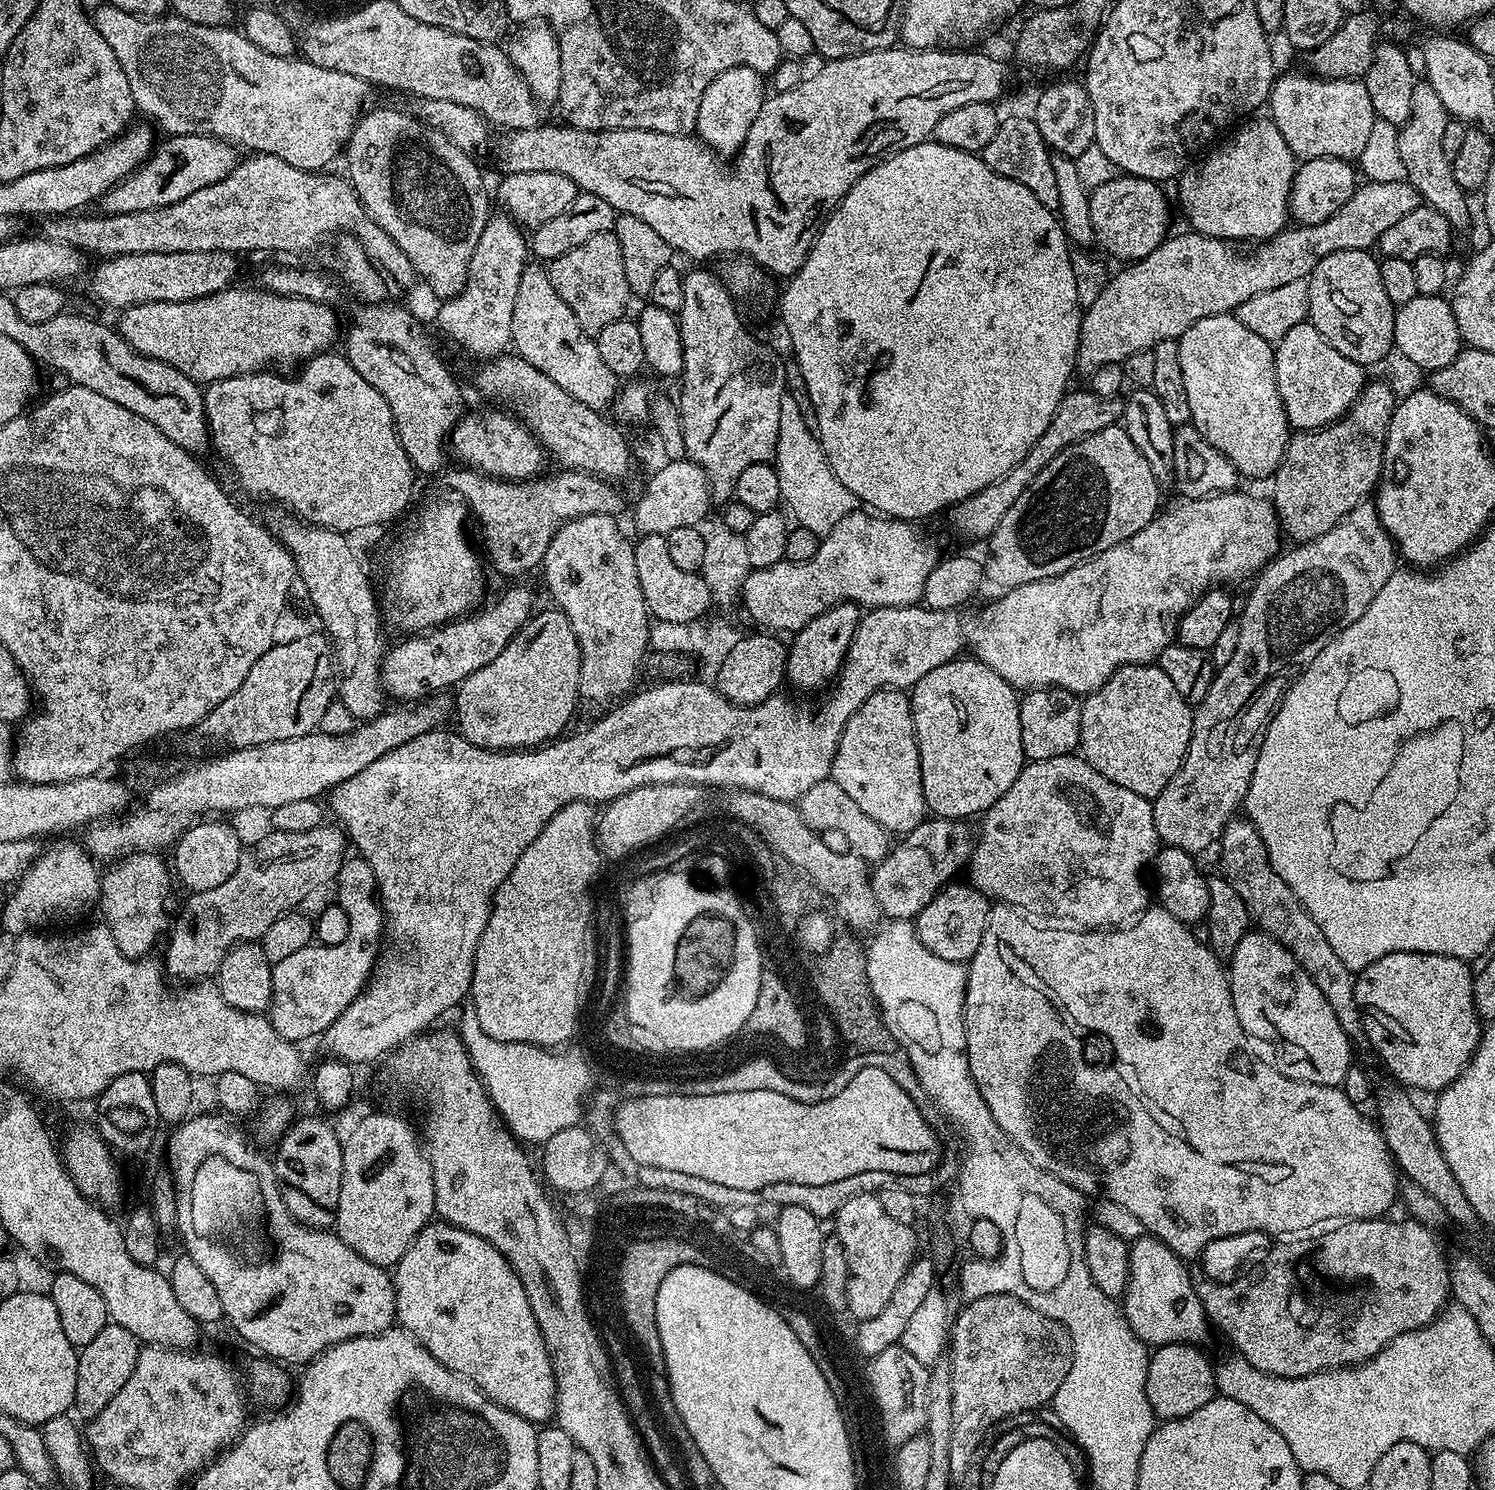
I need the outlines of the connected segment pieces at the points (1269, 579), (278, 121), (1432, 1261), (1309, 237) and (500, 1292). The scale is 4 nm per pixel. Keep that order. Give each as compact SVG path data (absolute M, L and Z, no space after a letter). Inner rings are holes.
M1365 502L1354 506L1354 510L1350 510L1350 514L1346 514L1346 518L1342 518L1329 532L1322 534L1316 540L1301 543L1299 546L1292 546L1289 552L1287 550L1281 551L1276 559L1269 562L1259 575L1255 577L1254 583L1256 585L1253 586L1252 593L1249 594L1248 601L1244 604L1244 613L1241 616L1239 613L1238 616L1238 623L1240 625L1238 650L1234 650L1234 658L1230 658L1230 662L1226 662L1226 666L1219 668L1215 675L1213 675L1212 685L1204 701L1195 705L1192 717L1190 746L1184 759L1184 765L1178 770L1178 774L1174 774L1174 778L1168 783L1166 790L1162 790L1162 794L1158 794L1153 801L1152 813L1154 814L1156 834L1159 841L1165 847L1199 854L1199 852L1204 851L1208 846L1212 845L1213 847L1219 841L1225 826L1243 807L1243 802L1250 786L1250 778L1256 769L1256 759L1264 741L1264 729L1268 721L1272 719L1280 701L1283 700L1284 693L1288 691L1288 685L1308 667L1310 662L1314 662L1314 658L1318 658L1318 654L1342 629L1350 626L1350 622L1358 622L1358 618L1362 618L1362 614L1366 614L1366 606L1370 606L1370 602L1374 602L1374 597L1378 595L1378 590L1382 590L1382 586L1386 586L1388 579L1398 570L1396 560L1398 561L1397 545L1393 544L1392 539L1388 536L1388 532L1382 526L1382 522L1376 513L1375 503Z
M104 2L104 5L97 12L94 12L94 23L98 34L102 34L102 38L106 38L106 42L114 50L114 58L118 58L122 70L126 70L126 82L130 82L130 94L132 95L133 105L139 111L141 108L149 116L149 118L147 117L149 121L156 120L157 125L155 124L155 127L157 129L160 127L164 134L168 136L189 136L190 134L217 136L218 139L227 140L229 144L235 144L241 149L252 148L248 150L256 154L282 158L290 166L301 168L304 172L320 172L327 169L324 167L339 152L341 155L345 151L352 128L356 125L357 120L360 119L366 108L364 99L367 98L368 91L370 91L368 81L362 78L354 78L354 74L342 74L338 70L326 70L322 66L314 66L309 60L303 58L266 54L266 50L258 50L258 46L254 46L254 42L250 42L245 38L243 31L236 29L235 32L235 27L232 26L215 28L205 24L195 24L194 22L186 22L182 17L175 14L147 20L141 16L128 14L126 10L118 10L110 2Z
M1373 1218L1370 1220L1345 1220L1343 1222L1337 1223L1335 1226L1329 1227L1327 1230L1329 1232L1324 1232L1321 1234L1317 1240L1304 1240L1308 1238L1296 1238L1293 1244L1280 1244L1277 1243L1272 1246L1268 1252L1264 1253L1260 1261L1261 1264L1257 1266L1253 1272L1251 1270L1245 1271L1243 1274L1238 1275L1235 1280L1228 1283L1217 1283L1214 1280L1207 1278L1201 1279L1199 1283L1196 1284L1196 1295L1199 1296L1201 1302L1204 1304L1204 1310L1208 1314L1209 1321L1213 1325L1216 1324L1229 1336L1232 1340L1272 1340L1272 1348L1248 1348L1243 1349L1242 1354L1246 1358L1246 1362L1250 1362L1250 1366L1254 1366L1258 1370L1262 1370L1267 1376L1285 1376L1286 1378L1298 1378L1299 1376L1309 1376L1310 1374L1318 1374L1319 1372L1329 1372L1331 1368L1347 1368L1354 1364L1362 1364L1365 1360L1373 1360L1377 1354L1381 1352L1382 1349L1387 1348L1390 1342L1394 1342L1394 1338L1398 1338L1402 1334L1406 1334L1410 1330L1418 1330L1419 1328L1424 1328L1428 1324L1431 1324L1441 1312L1444 1311L1446 1305L1450 1300L1450 1279L1448 1277L1448 1270L1450 1267L1449 1257L1444 1257L1444 1248L1440 1245L1440 1240L1435 1235L1437 1234L1433 1229L1427 1228L1424 1224L1418 1223L1417 1220L1411 1218L1404 1218L1404 1221L1400 1220L1388 1220L1389 1218Z
M1407 180L1364 182L1357 187L1346 206L1334 210L1326 222L1289 227L1271 240L1257 243L1253 252L1247 252L1244 249L1247 247L1204 236L1195 230L1187 230L1181 236L1169 235L1155 250L1146 254L1146 258L1121 267L1124 269L1109 279L1102 294L1098 294L1098 298L1094 298L1094 302L1083 309L1080 341L1076 351L1079 367L1091 370L1107 364L1123 364L1126 358L1130 358L1130 354L1149 351L1163 340L1176 340L1190 325L1202 318L1235 313L1236 308L1249 298L1254 298L1254 294L1274 290L1274 286L1286 286L1286 282L1307 280L1314 266L1318 266L1326 254L1334 254L1338 250L1368 250L1379 245L1382 234L1386 234L1394 222L1406 218L1410 210L1421 207L1421 204L1418 190Z
M430 1223L394 1265L394 1283L399 1327L430 1350L442 1366L472 1381L498 1406L537 1426L553 1419L556 1411L556 1375L552 1369L552 1356L534 1318L534 1310L519 1273L512 1269L511 1262L493 1244L456 1224Z

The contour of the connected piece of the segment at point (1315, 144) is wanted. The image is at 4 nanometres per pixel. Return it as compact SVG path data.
M1304 72L1277 75L1272 94L1266 101L1267 107L1272 107L1270 119L1282 130L1282 138L1286 138L1286 144L1301 161L1323 156L1355 161L1366 147L1370 129L1378 119L1374 102L1370 102L1370 90L1366 90L1360 78L1325 80Z

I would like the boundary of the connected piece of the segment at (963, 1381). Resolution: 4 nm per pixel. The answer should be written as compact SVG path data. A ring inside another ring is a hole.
M1006 1293L986 1294L977 1300L969 1300L963 1305L965 1308L955 1313L952 1331L950 1333L950 1363L952 1366L952 1381L954 1382L954 1438L950 1438L950 1470L953 1474L964 1472L968 1463L972 1460L972 1451L984 1440L984 1431L1001 1423L1005 1416L1018 1414L1019 1411L1032 1411L1043 1409L1051 1405L1054 1394L1058 1394L1058 1386L1066 1382L1066 1374L1072 1372L1072 1336L1068 1333L1068 1327L1060 1321L1034 1310L1026 1302L1022 1302L1017 1296L1009 1296Z

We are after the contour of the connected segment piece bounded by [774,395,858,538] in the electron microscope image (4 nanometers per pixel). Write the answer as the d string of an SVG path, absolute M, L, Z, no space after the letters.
M785 395L782 406L778 410L778 446L774 457L774 467L778 474L778 486L783 507L790 513L791 519L797 525L810 530L821 538L830 534L846 514L857 511L856 495L834 474L830 462L820 445L820 438L816 435L813 425L802 418L802 410L798 410L798 402Z

